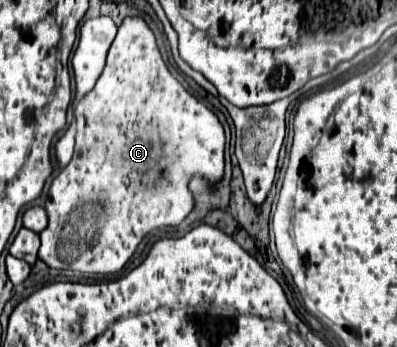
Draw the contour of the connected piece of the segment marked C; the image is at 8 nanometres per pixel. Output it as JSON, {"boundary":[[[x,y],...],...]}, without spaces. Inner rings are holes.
{"boundary":[[[141,17],[123,19],[101,77],[75,107],[75,121],[75,153],[71,163],[51,183],[45,203],[49,225],[39,235],[39,259],[53,269],[73,269],[81,273],[119,271],[135,253],[143,235],[165,225],[179,225],[189,215],[193,209],[193,197],[187,189],[191,175],[199,173],[209,181],[219,181],[223,177],[225,135],[221,123],[204,102],[193,97],[169,73],[155,35]],[[87,205],[93,207],[93,217],[87,217]]]}

